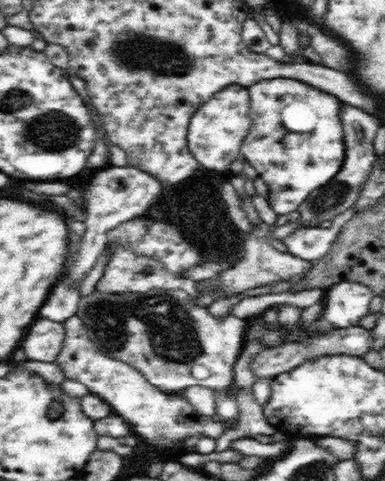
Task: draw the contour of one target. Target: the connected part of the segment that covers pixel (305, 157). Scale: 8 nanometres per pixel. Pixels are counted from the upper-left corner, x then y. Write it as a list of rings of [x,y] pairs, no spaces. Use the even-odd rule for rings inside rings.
[[[277,78],[250,85],[247,91],[250,117],[255,125],[243,141],[241,155],[267,184],[271,209],[279,216],[288,215],[314,189],[329,183],[343,165],[343,126],[339,119],[342,101],[336,95],[295,79]]]

